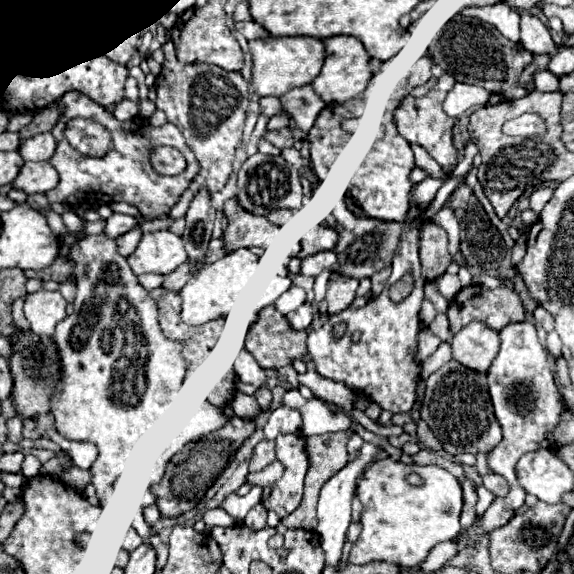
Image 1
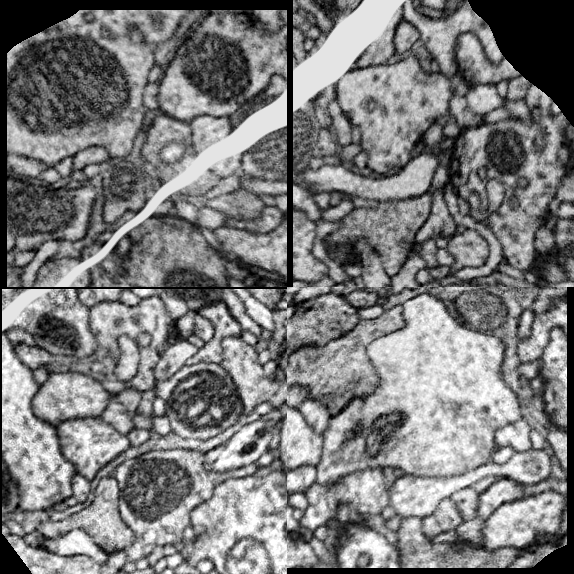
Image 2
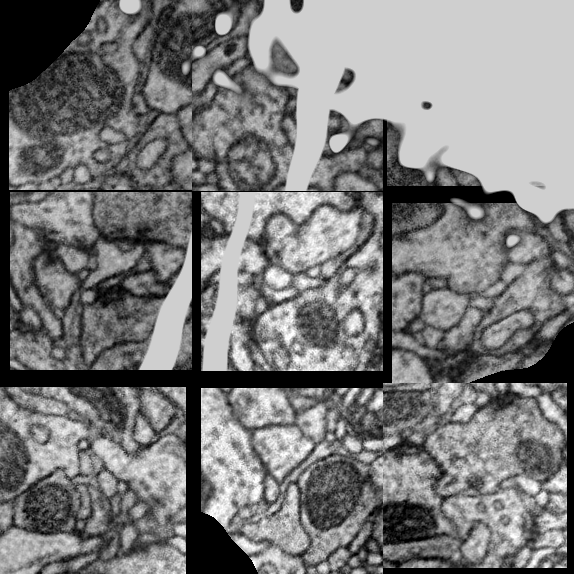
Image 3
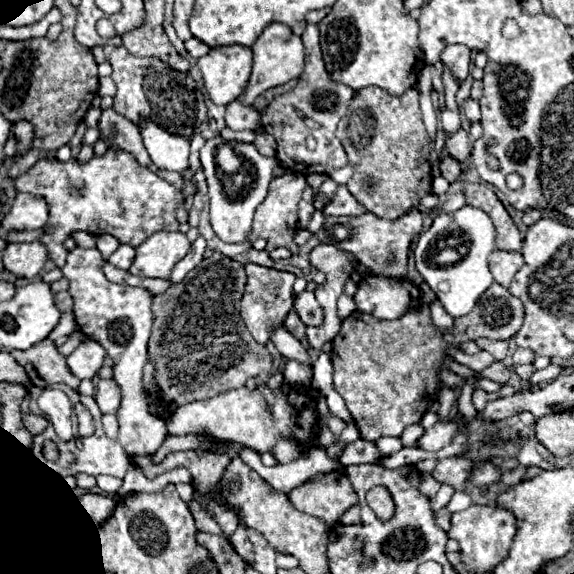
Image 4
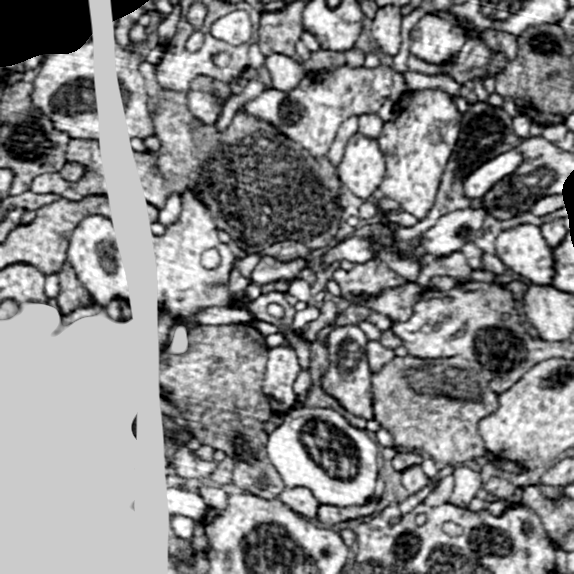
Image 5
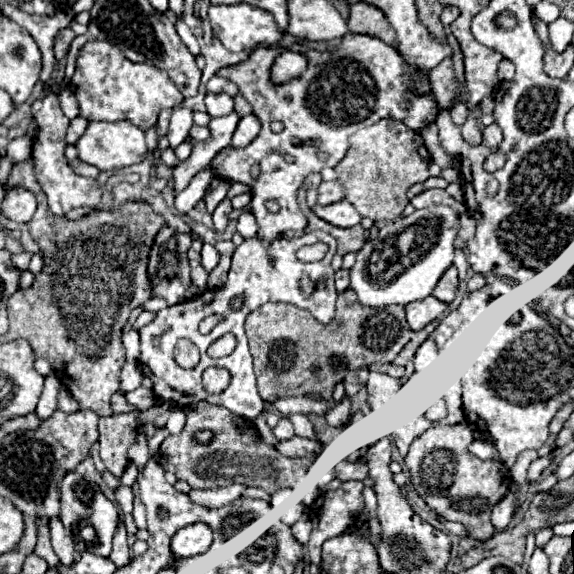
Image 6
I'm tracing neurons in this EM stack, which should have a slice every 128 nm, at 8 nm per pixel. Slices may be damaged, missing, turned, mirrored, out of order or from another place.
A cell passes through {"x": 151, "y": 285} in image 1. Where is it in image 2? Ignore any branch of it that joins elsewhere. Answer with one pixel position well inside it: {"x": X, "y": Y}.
{"x": 319, "y": 417}

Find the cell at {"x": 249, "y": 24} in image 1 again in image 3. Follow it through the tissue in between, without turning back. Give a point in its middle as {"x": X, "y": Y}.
{"x": 272, "y": 486}

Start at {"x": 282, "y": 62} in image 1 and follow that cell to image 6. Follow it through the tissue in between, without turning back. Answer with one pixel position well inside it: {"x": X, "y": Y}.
{"x": 238, "y": 28}

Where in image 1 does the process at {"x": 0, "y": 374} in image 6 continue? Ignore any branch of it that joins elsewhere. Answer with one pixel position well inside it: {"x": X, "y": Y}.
{"x": 45, "y": 543}

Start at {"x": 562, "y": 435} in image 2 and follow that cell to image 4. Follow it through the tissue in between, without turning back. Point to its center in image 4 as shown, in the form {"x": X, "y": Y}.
{"x": 99, "y": 507}

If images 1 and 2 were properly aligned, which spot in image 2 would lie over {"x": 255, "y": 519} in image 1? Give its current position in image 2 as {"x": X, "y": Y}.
{"x": 478, "y": 234}

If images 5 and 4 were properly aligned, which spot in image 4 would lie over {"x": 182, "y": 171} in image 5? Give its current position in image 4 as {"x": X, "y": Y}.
{"x": 196, "y": 437}

